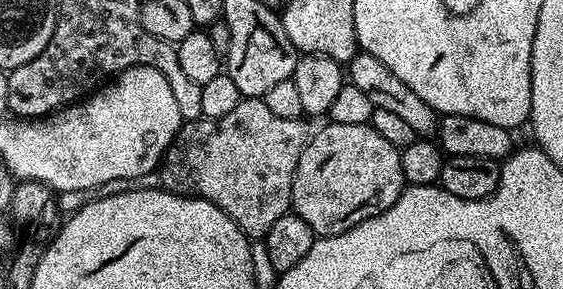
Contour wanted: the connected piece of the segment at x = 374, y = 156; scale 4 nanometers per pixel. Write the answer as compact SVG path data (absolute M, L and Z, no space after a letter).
M329 122L327 126L309 138L298 161L292 186L291 210L302 216L320 237L349 231L354 225L390 209L406 189L400 151L382 133L366 123L354 125Z

